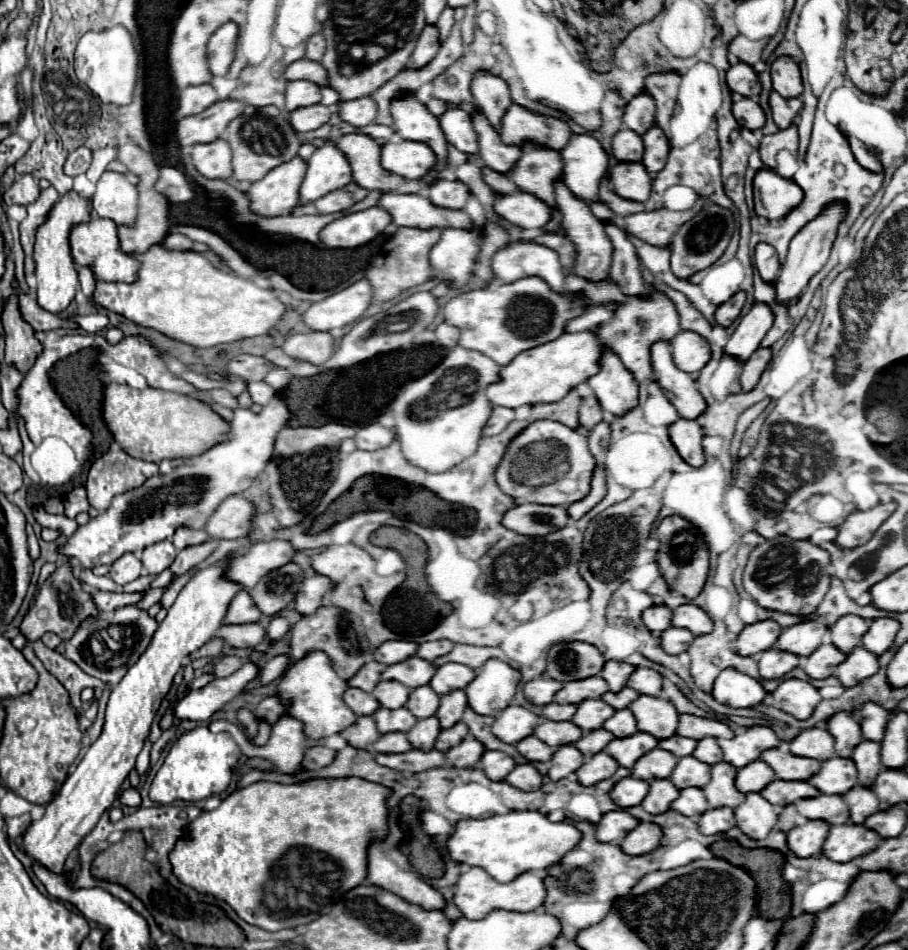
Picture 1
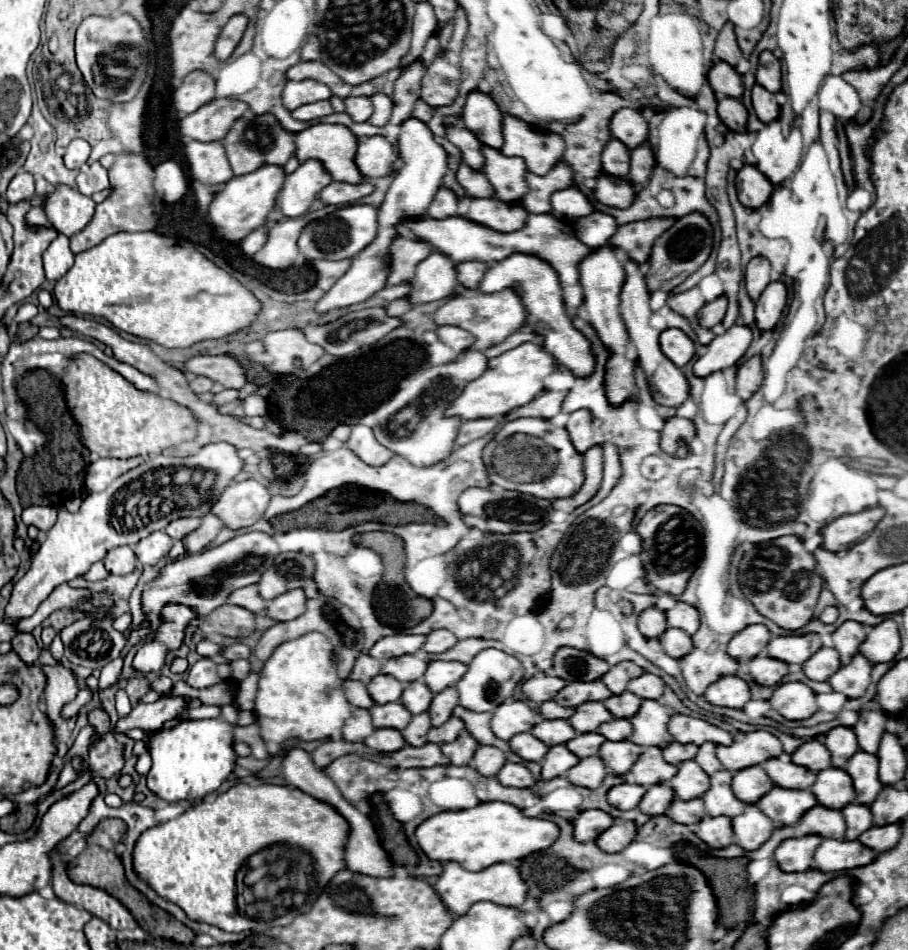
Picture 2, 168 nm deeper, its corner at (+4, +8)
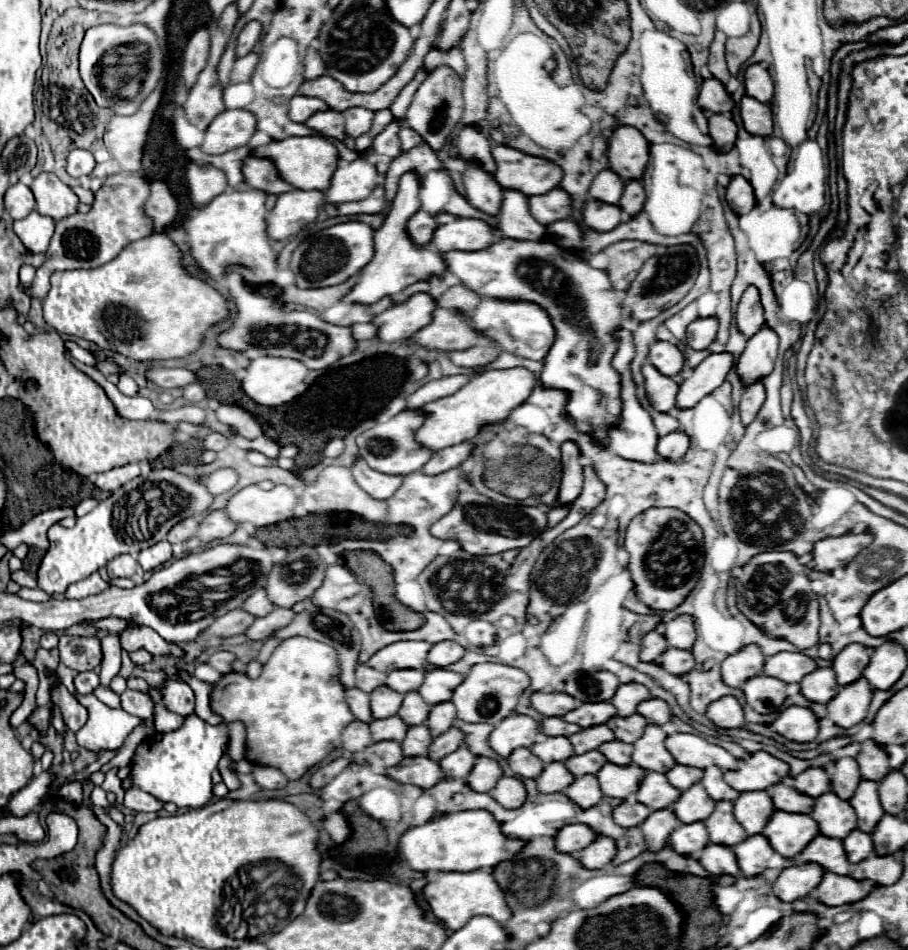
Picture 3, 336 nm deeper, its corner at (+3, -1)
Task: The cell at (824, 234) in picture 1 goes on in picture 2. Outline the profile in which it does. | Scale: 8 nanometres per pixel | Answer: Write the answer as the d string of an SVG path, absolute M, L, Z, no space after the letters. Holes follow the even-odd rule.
M782 279L770 281L768 287L762 291L760 299L756 301L756 325L762 331L774 329L778 325L786 305L786 297L788 297L788 287Z

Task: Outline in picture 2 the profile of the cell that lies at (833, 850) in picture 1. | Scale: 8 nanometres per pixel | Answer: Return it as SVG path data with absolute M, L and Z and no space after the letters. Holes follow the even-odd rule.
M826 837L816 849L812 867L824 873L846 871L858 865L868 865L874 857L876 857L876 851L862 845L858 839L846 841L846 839Z

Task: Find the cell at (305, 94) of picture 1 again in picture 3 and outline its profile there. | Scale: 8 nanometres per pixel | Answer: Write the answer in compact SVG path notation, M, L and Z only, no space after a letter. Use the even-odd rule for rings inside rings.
M295 96L291 100L291 106L289 106L289 118L293 122L305 122L307 118L311 118L313 114L317 112L325 112L327 110L327 104L319 98L307 98L307 96Z

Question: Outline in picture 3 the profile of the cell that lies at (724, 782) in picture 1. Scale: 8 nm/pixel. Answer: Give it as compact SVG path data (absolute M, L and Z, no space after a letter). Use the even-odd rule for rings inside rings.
M717 802L715 812L711 814L711 818L707 818L705 826L709 830L709 838L713 844L731 848L747 838L747 832L743 830L743 826L735 822L733 802Z

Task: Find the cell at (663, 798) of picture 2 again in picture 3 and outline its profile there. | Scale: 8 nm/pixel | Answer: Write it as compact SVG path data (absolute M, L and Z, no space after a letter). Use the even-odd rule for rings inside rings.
M671 810L653 812L647 818L647 822L643 822L643 826L641 826L647 850L659 852L661 848L665 848L669 834L679 826L681 826L681 822L675 818L675 814L671 814Z

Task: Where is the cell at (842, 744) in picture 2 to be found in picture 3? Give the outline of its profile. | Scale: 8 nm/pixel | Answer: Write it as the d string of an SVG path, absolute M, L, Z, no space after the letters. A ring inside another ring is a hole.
M839 758L835 762L835 770L829 782L829 788L841 798L841 800L851 800L855 788L859 786L859 766L855 766L855 758Z

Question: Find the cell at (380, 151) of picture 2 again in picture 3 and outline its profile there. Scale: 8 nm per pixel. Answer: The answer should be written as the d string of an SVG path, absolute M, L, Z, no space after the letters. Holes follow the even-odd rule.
M357 158L349 164L339 162L329 188L325 190L325 204L363 200L379 184L379 174L371 162Z

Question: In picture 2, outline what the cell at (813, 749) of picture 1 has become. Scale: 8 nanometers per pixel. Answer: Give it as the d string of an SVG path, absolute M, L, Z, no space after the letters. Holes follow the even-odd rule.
M810 739L810 741L802 743L802 745L792 753L792 761L794 761L796 765L806 767L806 769L822 771L822 769L830 767L830 751L828 751L826 745L820 743L818 739Z

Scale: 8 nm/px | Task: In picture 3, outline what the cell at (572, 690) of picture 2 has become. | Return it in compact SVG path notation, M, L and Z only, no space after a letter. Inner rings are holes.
M585 702L581 704L579 708L567 712L563 718L567 722L575 722L579 724L581 728L589 728L589 726L597 726L597 724L605 724L609 718L617 716L617 710L613 704L609 702L597 702L597 704L591 704L591 702Z

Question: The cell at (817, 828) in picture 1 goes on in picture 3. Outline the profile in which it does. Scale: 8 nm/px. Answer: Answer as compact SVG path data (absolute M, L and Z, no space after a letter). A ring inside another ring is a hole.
M819 866L785 868L773 884L773 894L783 902L793 902L809 896L809 892L819 886L821 878L823 870L819 870Z

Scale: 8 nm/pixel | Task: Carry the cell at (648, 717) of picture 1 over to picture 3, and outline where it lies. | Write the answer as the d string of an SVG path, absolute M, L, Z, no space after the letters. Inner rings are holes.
M647 726L643 738L635 742L633 752L633 764L647 770L647 772L661 772L665 774L671 770L677 762L671 758L671 754L665 748L665 732L659 726Z

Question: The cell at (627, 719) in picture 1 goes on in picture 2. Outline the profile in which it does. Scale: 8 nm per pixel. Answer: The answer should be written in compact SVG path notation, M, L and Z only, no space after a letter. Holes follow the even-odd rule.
M612 719L608 723L602 723L598 727L598 733L602 733L608 741L622 741L630 737L632 725L628 719Z

